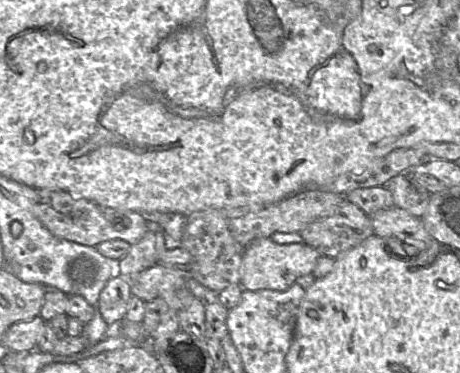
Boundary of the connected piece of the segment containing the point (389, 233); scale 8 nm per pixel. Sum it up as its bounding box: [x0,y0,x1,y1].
[371,207,438,259]

